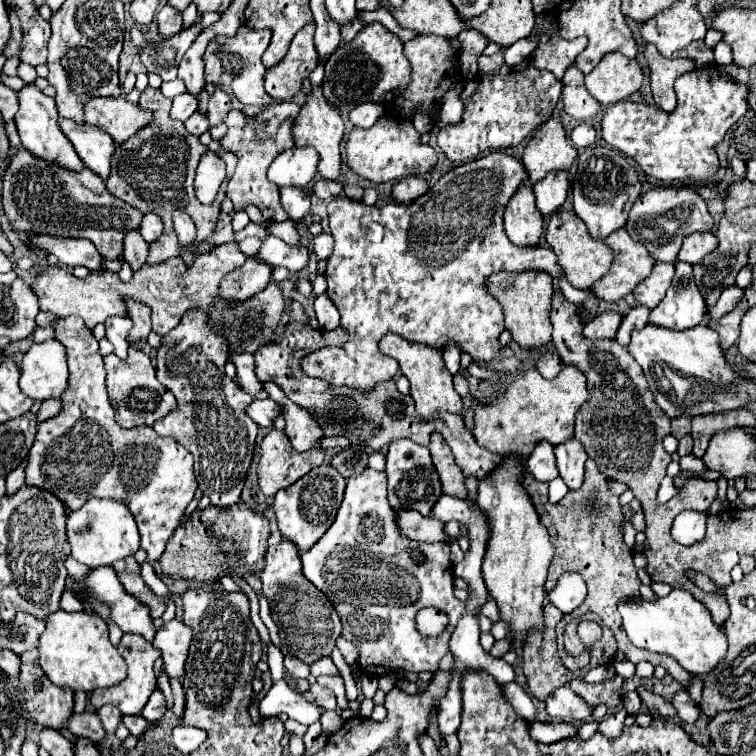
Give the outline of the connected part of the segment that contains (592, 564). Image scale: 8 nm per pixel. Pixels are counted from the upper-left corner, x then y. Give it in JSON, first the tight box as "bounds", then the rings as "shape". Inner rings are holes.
{"bounds":[522,459,692,685],"shape":[[[592,459],[586,461],[586,477],[584,477],[584,483],[580,489],[576,491],[568,491],[564,495],[564,499],[556,505],[548,503],[548,483],[536,481],[526,469],[524,469],[524,477],[522,477],[522,487],[524,491],[530,495],[534,507],[536,507],[536,513],[540,515],[540,521],[546,525],[548,529],[548,535],[550,535],[550,543],[554,545],[556,553],[550,561],[550,567],[548,567],[548,579],[546,579],[546,591],[554,589],[558,577],[566,571],[578,571],[586,585],[588,585],[588,595],[586,599],[582,601],[582,605],[578,609],[574,609],[572,613],[565,615],[564,618],[556,626],[557,647],[562,664],[570,671],[577,671],[586,667],[590,662],[590,655],[588,653],[582,653],[580,657],[572,657],[566,653],[563,643],[563,633],[566,625],[570,622],[570,619],[576,619],[588,611],[592,613],[598,613],[600,619],[604,621],[606,627],[612,629],[616,641],[618,641],[618,649],[626,655],[628,661],[632,661],[634,665],[640,663],[640,661],[648,661],[652,663],[654,667],[656,665],[662,665],[676,681],[688,685],[692,675],[688,671],[684,671],[678,661],[674,661],[672,657],[668,655],[658,655],[658,653],[652,653],[652,651],[646,651],[646,649],[638,649],[630,643],[628,635],[624,633],[624,627],[622,627],[622,617],[616,609],[618,601],[624,601],[628,597],[636,597],[638,595],[638,587],[640,587],[640,579],[638,579],[638,573],[636,573],[636,567],[633,563],[633,550],[630,547],[626,547],[622,535],[620,535],[620,525],[624,521],[624,513],[622,513],[622,505],[620,505],[620,499],[616,495],[610,493],[608,489],[608,477],[604,477],[596,463]],[[592,489],[600,489],[600,501],[604,501],[604,509],[608,509],[608,513],[604,513],[604,517],[588,517],[584,513],[584,497],[592,491]]]}

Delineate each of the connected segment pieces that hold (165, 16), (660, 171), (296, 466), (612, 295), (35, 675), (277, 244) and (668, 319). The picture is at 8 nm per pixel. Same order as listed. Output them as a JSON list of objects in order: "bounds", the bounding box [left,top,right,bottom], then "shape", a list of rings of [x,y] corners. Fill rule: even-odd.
[{"bounds":[156,5,182,37],"shape":[[[164,5],[156,17],[158,33],[164,37],[172,37],[182,29],[182,15],[172,5]]]},{"bounds":[602,67,748,181],"shape":[[[699,67],[690,73],[684,73],[676,79],[674,91],[678,97],[678,105],[672,113],[658,111],[654,105],[644,103],[632,103],[632,101],[620,101],[612,107],[608,107],[604,119],[602,119],[602,139],[620,151],[624,151],[628,157],[632,157],[640,169],[656,179],[662,181],[682,181],[682,179],[694,179],[694,181],[706,181],[716,175],[720,169],[718,155],[714,153],[714,145],[720,143],[726,135],[726,131],[748,111],[748,89],[730,77],[724,77],[715,67]]]},{"bounds":[258,429,324,495],"shape":[[[272,429],[262,445],[260,445],[260,463],[258,463],[258,485],[262,489],[264,495],[274,495],[280,489],[288,489],[294,481],[298,481],[300,477],[304,477],[308,471],[312,471],[314,467],[320,467],[324,461],[324,451],[322,449],[310,449],[308,453],[300,453],[296,449],[292,449],[288,437],[284,431]]]},{"bounds":[590,229,654,303],"shape":[[[618,229],[606,237],[604,243],[614,251],[614,261],[610,271],[600,281],[596,281],[590,291],[598,299],[614,303],[632,293],[632,289],[650,275],[654,259],[648,257],[638,241],[628,237],[626,229]]]},{"bounds":[18,649,74,731],"shape":[[[38,649],[20,655],[18,681],[30,719],[56,731],[68,725],[74,707],[74,691],[48,681],[38,665]]]},{"bounds":[254,235,310,273],"shape":[[[268,235],[262,241],[262,245],[260,245],[260,249],[258,249],[258,253],[254,257],[258,261],[270,265],[272,269],[274,267],[286,267],[292,273],[304,269],[308,265],[308,261],[310,261],[308,249],[304,245],[290,247],[290,245],[286,245],[284,241],[280,241],[274,235]]]},{"bounds":[650,261,708,329],"shape":[[[678,261],[674,267],[676,267],[676,273],[672,277],[672,283],[670,283],[664,299],[658,303],[658,307],[652,309],[650,323],[664,325],[668,329],[690,329],[690,327],[700,325],[706,319],[708,305],[706,305],[702,293],[698,291],[698,287],[696,287],[696,281],[694,281],[694,275],[692,275],[692,265]]]}]

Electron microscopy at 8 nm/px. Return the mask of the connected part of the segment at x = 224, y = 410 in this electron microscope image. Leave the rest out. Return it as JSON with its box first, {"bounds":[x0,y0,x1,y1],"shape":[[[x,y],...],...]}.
{"bounds":[154,309,258,507],"shape":[[[190,309],[184,313],[176,329],[162,335],[162,343],[156,355],[156,377],[168,391],[172,391],[178,401],[178,407],[176,411],[168,413],[164,419],[154,423],[154,427],[156,433],[160,433],[162,437],[176,437],[176,441],[180,441],[194,455],[194,475],[202,493],[210,497],[212,505],[228,507],[240,501],[240,491],[244,487],[246,471],[254,453],[258,425],[246,415],[246,405],[252,401],[252,397],[240,391],[238,385],[224,373],[224,363],[228,361],[228,347],[224,345],[224,339],[214,335],[208,327],[208,315],[210,313],[206,313],[206,309]]]}

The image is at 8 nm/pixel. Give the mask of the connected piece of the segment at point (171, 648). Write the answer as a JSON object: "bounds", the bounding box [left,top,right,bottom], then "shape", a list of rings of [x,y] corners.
{"bounds":[152,619,192,679],"shape":[[[172,619],[164,623],[164,627],[156,633],[152,645],[158,651],[162,651],[168,677],[180,679],[184,675],[184,663],[188,657],[190,643],[192,643],[192,629],[180,619]]]}

